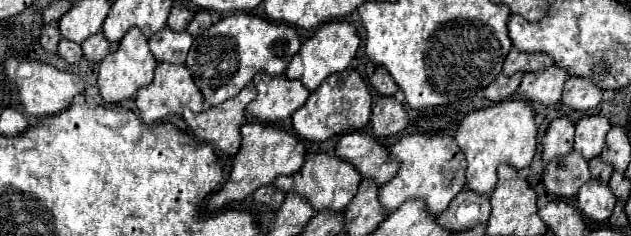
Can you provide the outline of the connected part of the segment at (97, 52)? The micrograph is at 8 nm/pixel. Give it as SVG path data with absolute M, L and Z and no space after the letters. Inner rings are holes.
M99 31L99 33L95 33L93 37L85 39L85 41L81 43L81 47L83 47L83 57L85 57L87 61L99 63L107 53L111 53L111 51L117 49L117 43L107 41L107 39L103 37L103 33Z

